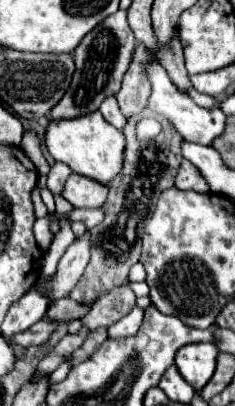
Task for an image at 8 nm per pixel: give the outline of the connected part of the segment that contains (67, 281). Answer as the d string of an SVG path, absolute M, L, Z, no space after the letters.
M89 232L79 240L75 240L65 250L65 254L57 264L55 280L51 280L51 292L55 292L55 302L59 298L69 296L69 292L75 288L81 274L85 272L87 262L89 262Z

